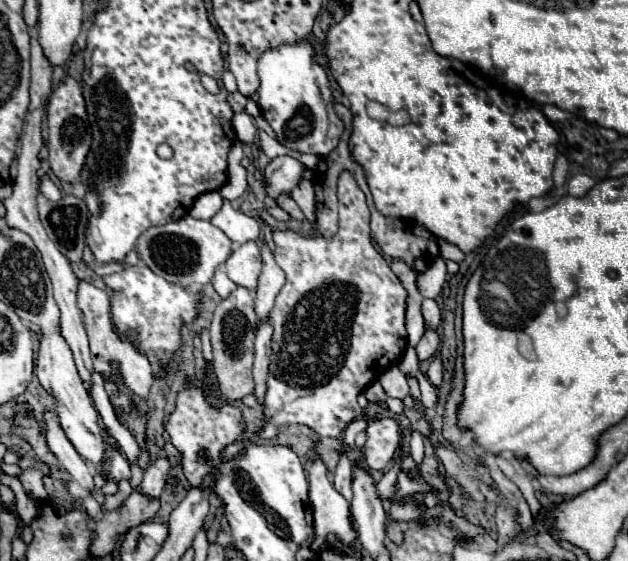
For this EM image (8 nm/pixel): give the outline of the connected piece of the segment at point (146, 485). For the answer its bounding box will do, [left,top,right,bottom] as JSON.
[141,459,169,499]

